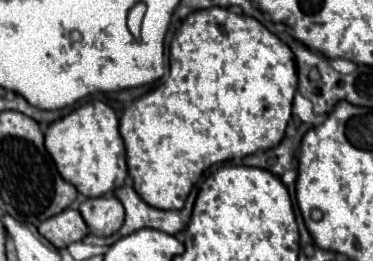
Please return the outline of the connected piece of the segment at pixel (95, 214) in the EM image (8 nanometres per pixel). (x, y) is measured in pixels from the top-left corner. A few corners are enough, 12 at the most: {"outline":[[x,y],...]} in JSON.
{"outline":[[116,196],[88,198],[80,214],[94,236],[110,236],[124,222]]}

